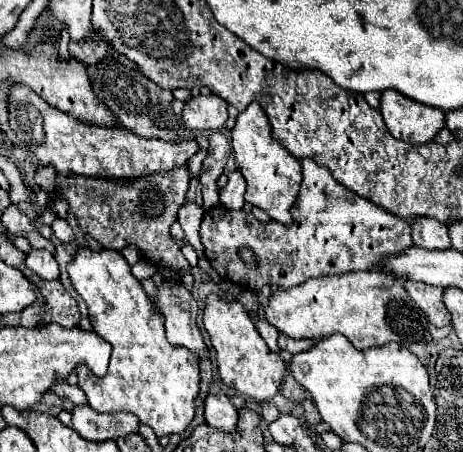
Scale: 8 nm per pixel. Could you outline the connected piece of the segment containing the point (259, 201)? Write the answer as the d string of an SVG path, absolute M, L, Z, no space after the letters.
M249 103L249 107L239 113L237 123L231 129L231 145L235 151L237 169L247 181L245 201L289 227L293 223L291 207L295 205L301 187L301 161L295 159L277 139L273 139L269 119L259 103Z

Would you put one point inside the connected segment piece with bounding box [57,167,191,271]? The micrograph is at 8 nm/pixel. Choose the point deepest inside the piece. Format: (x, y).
(116, 213)

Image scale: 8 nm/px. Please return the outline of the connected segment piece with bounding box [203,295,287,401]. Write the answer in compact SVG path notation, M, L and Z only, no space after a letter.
M209 295L207 307L203 313L203 325L211 337L211 343L217 351L217 365L219 365L219 377L227 387L237 389L243 395L249 395L257 401L269 401L275 397L287 375L285 359L277 353L273 353L263 337L255 331L255 325L243 305L239 301L227 301L219 295Z

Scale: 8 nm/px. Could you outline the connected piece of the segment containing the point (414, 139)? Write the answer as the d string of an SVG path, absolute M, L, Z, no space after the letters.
M393 89L381 95L379 109L389 133L411 145L429 143L445 127L445 111L409 101L409 97L403 97Z

